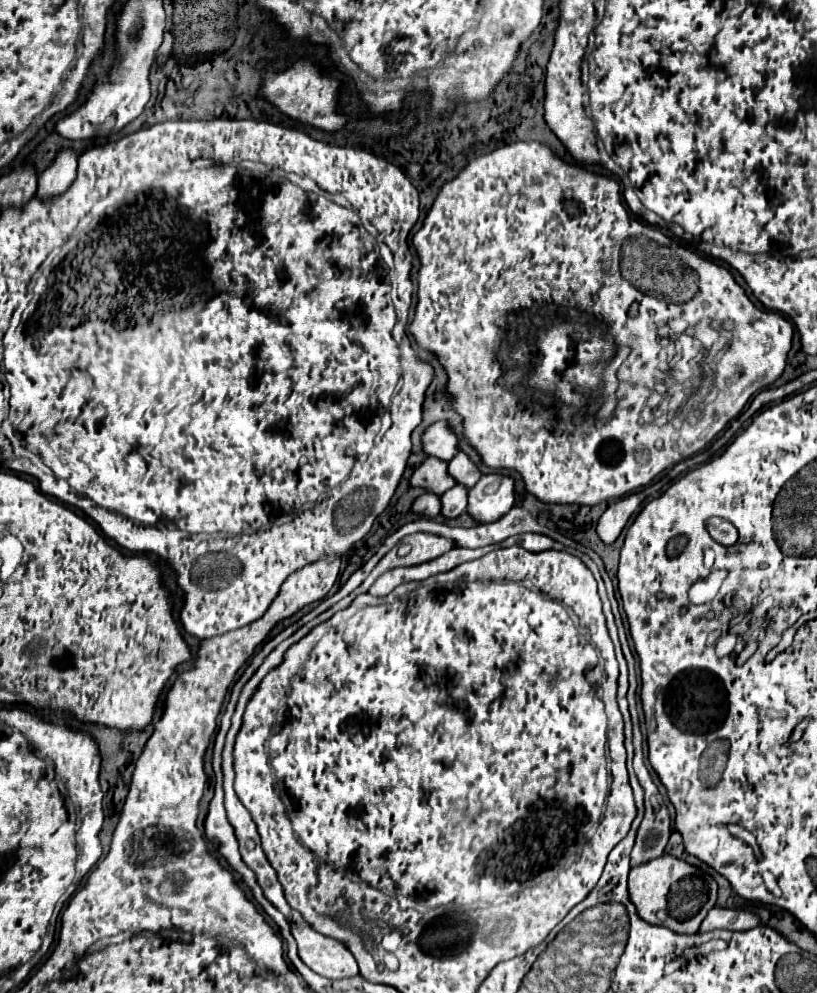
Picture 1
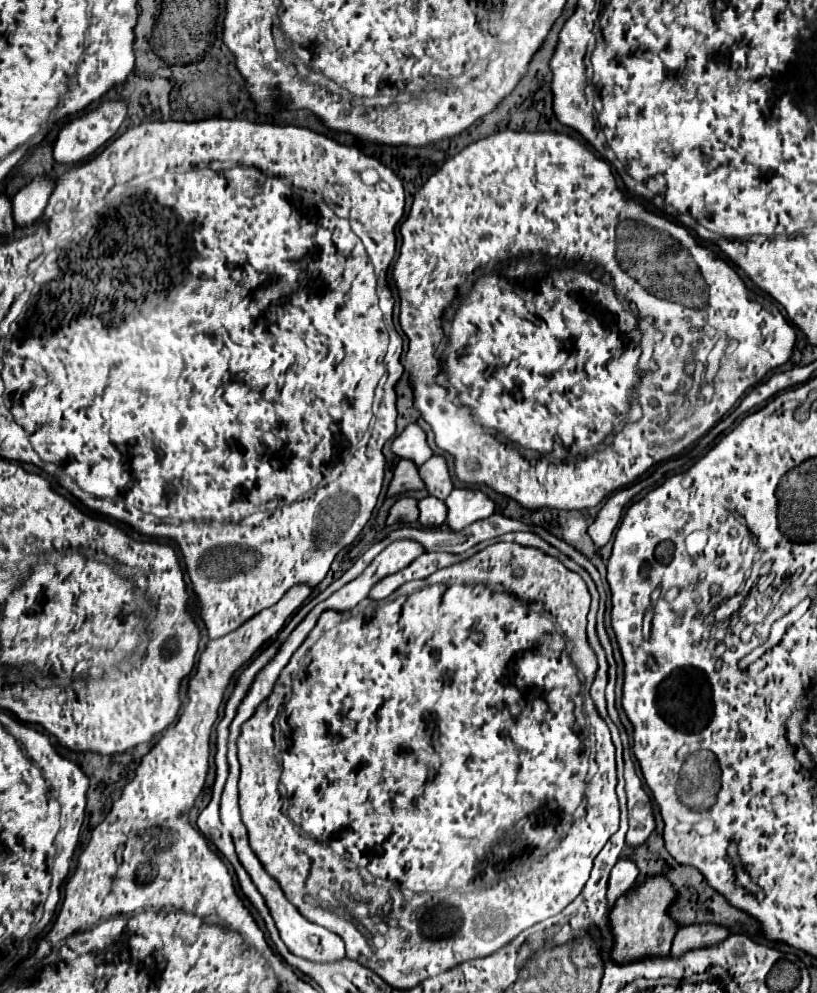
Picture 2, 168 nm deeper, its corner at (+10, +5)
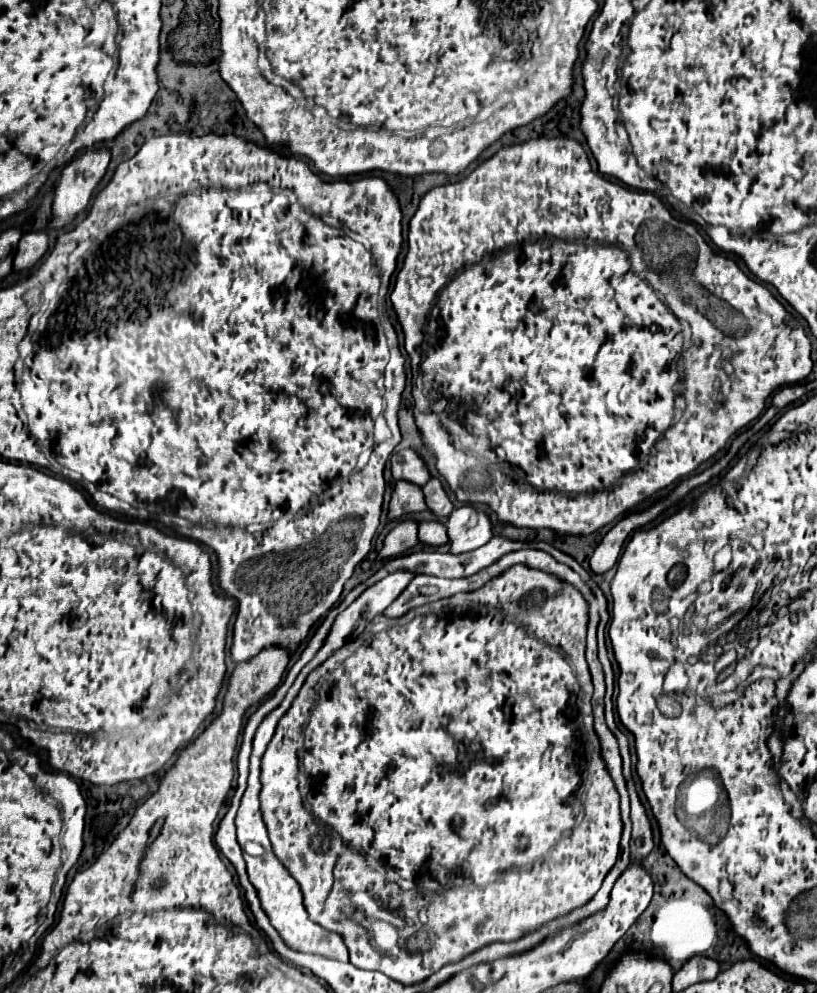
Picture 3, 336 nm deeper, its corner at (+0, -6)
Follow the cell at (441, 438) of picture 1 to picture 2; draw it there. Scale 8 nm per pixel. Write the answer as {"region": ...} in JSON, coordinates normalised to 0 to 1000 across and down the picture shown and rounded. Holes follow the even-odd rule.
{"region":[[[510,426],[498,428],[496,434],[483,440],[483,444],[479,446],[479,454],[491,462],[508,464],[508,468],[518,468],[530,458],[523,448],[520,434]]]}

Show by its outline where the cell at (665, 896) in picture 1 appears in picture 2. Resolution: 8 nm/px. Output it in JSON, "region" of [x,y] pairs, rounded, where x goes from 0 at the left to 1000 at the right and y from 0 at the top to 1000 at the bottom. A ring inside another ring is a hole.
{"region":[[[804,881],[799,885],[792,885],[780,897],[767,899],[758,911],[745,921],[748,940],[750,940],[750,956],[748,966],[753,970],[775,970],[792,964],[816,964],[821,948],[829,940],[826,930],[821,927],[816,915],[826,907],[826,895],[824,891],[812,883]]]}

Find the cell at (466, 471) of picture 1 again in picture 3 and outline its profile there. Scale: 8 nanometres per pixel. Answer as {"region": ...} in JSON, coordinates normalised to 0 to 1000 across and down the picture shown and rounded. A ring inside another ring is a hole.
{"region":[[[528,481],[520,489],[518,489],[518,497],[520,497],[520,506],[523,512],[530,514],[535,520],[550,520],[554,514],[554,508],[550,504],[550,497],[545,495],[542,487],[537,481]]]}

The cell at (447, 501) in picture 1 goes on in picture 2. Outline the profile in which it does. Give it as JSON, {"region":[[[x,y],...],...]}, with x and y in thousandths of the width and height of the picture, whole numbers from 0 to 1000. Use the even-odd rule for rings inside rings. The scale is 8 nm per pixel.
{"region":[[[520,501],[513,505],[513,527],[523,533],[532,533],[545,527],[547,511],[535,501]]]}

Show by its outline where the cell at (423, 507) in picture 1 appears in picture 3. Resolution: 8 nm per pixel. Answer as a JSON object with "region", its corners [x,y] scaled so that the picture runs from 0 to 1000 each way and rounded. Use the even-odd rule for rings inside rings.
{"region":[[[493,524],[488,526],[471,542],[469,554],[464,556],[464,562],[483,562],[498,556],[501,552],[510,550],[510,532],[513,528],[508,524]]]}

